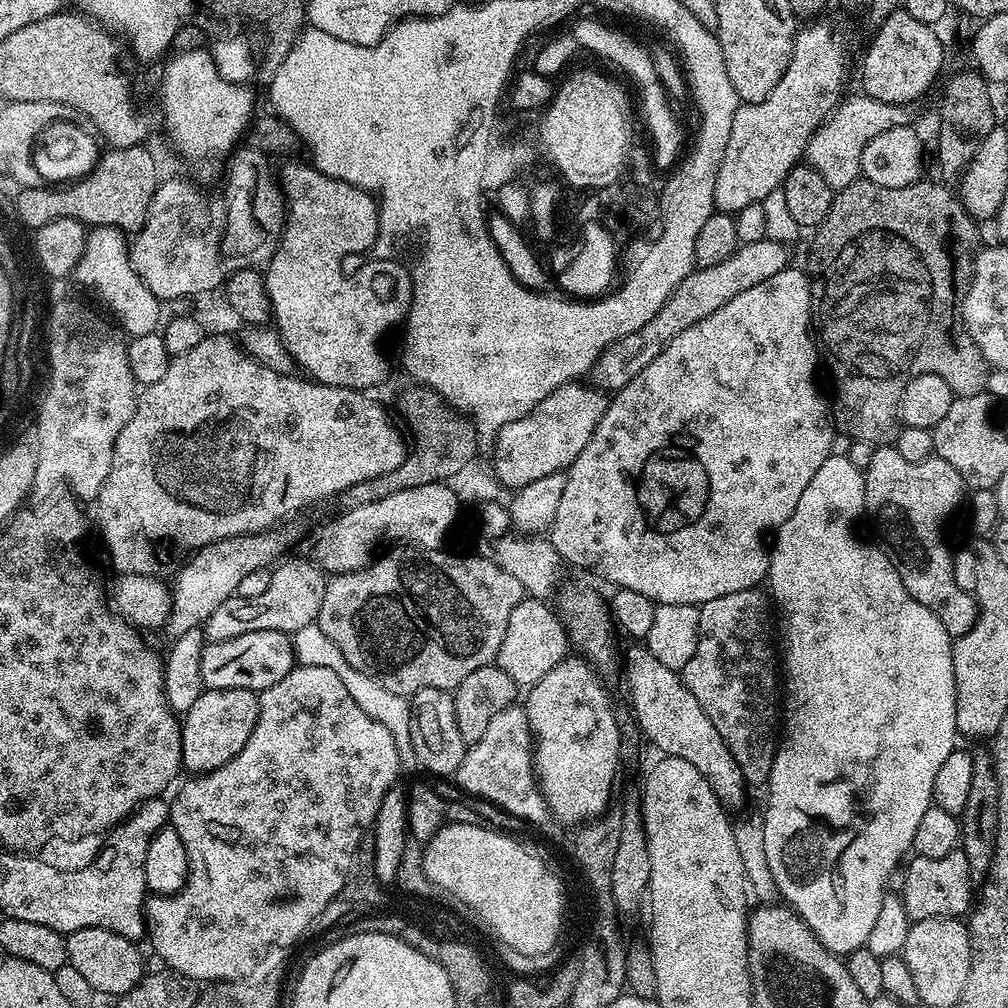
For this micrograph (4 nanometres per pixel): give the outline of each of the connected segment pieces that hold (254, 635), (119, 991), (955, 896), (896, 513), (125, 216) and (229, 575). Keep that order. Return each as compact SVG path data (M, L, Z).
M254 630L217 644L205 643L200 677L205 689L241 688L254 693L265 692L274 682L282 682L286 674L297 667L296 651L292 648L292 636L278 630Z
M98 926L74 930L66 936L67 963L74 966L74 970L79 970L101 997L115 998L126 994L126 990L134 990L134 986L138 986L140 979L146 975L144 956L136 947L137 941L127 940L122 938L122 934L114 934L114 930Z
M955 850L942 858L926 858L916 854L907 864L908 873L904 876L902 897L906 914L912 922L939 916L960 918L973 907L974 877L970 870L970 862L966 862L966 854L962 850Z
M880 446L863 474L864 512L872 519L880 535L879 547L902 578L902 586L914 602L922 602L942 622L948 636L966 634L976 621L976 598L956 581L956 564L948 545L948 523L959 510L960 499L966 496L966 485L958 470L935 454L922 462L910 462L898 454L895 446Z
M135 144L129 148L108 148L99 157L96 165L89 170L87 176L73 180L67 186L57 186L52 192L25 192L20 197L20 212L28 226L44 224L53 217L74 218L86 226L119 228L125 234L135 234L142 230L150 210L151 199L154 198L158 185L156 178L156 160L147 152L147 147Z
M280 530L249 532L247 536L222 538L187 557L188 565L177 574L176 581L171 581L170 584L172 612L168 615L166 628L172 631L173 637L181 636L191 628L200 628L210 618L210 614L214 614L214 610L226 602L226 598L236 595L238 582L242 582L246 574L275 565L285 555L283 552L287 550L292 536L288 532L276 531Z

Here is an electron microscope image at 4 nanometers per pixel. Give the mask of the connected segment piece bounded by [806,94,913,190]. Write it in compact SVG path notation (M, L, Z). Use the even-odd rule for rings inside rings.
M863 94L850 96L841 99L828 119L818 126L806 153L806 164L822 174L833 190L850 186L861 175L862 150L866 150L870 138L878 138L878 134L886 134L886 130L907 128L913 123L913 109L907 104L878 102L878 98Z

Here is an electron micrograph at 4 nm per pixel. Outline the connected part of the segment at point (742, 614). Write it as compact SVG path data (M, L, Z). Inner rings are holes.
M759 587L738 590L738 594L725 594L722 598L714 598L710 602L699 605L698 642L690 662L686 662L686 666L682 669L682 679L685 686L690 690L690 694L694 694L694 698L698 698L698 706L702 706L702 710L706 710L706 718L710 718L710 722L714 722L714 730L718 730L718 734L722 734L722 742L726 744L730 754L734 756L734 762L738 762L745 781L749 785L760 784L760 786L764 786L767 785L770 778L770 770L774 766L778 747L778 656L777 653L776 656L772 653L772 636L768 633L767 624L768 608L764 605L764 596L760 591Z

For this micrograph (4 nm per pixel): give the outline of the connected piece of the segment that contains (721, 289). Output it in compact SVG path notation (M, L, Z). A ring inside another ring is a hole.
M772 239L740 244L730 254L730 258L714 266L697 267L686 278L682 278L682 282L670 294L670 298L666 298L658 314L654 314L654 318L650 318L650 322L646 322L642 330L634 330L634 334L626 334L626 338L616 340L596 359L595 383L604 390L626 387L647 364L654 362L654 358L662 354L666 345L674 342L678 334L682 334L682 330L694 326L694 322L702 322L702 318L714 314L714 310L721 306L726 306L726 302L730 302L730 298L735 298L737 294L742 294L742 290L750 290L750 286L758 286L758 282L766 282L766 278L774 278L774 274L789 267L787 250Z

